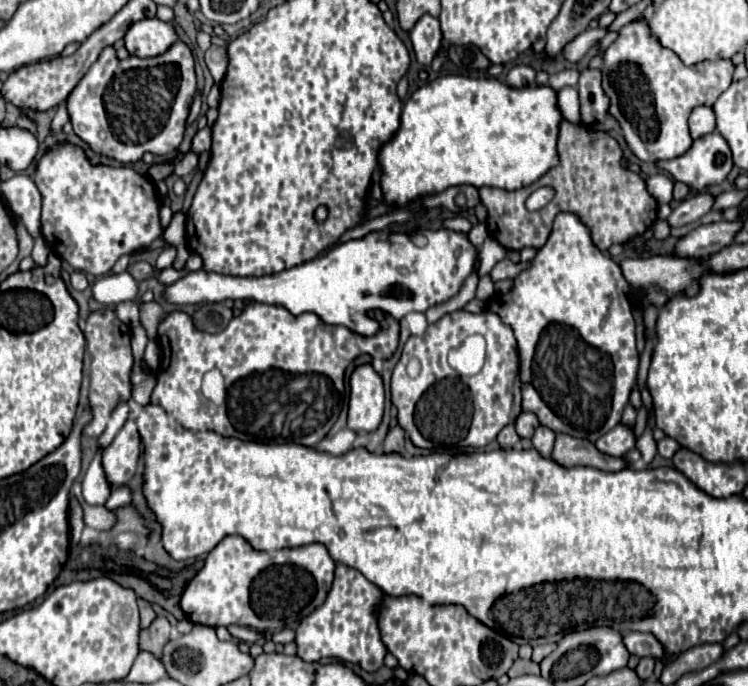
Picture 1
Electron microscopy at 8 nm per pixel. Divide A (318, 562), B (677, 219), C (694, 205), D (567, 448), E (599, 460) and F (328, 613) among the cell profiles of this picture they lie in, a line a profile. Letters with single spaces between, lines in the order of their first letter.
A
B C
D E
F

